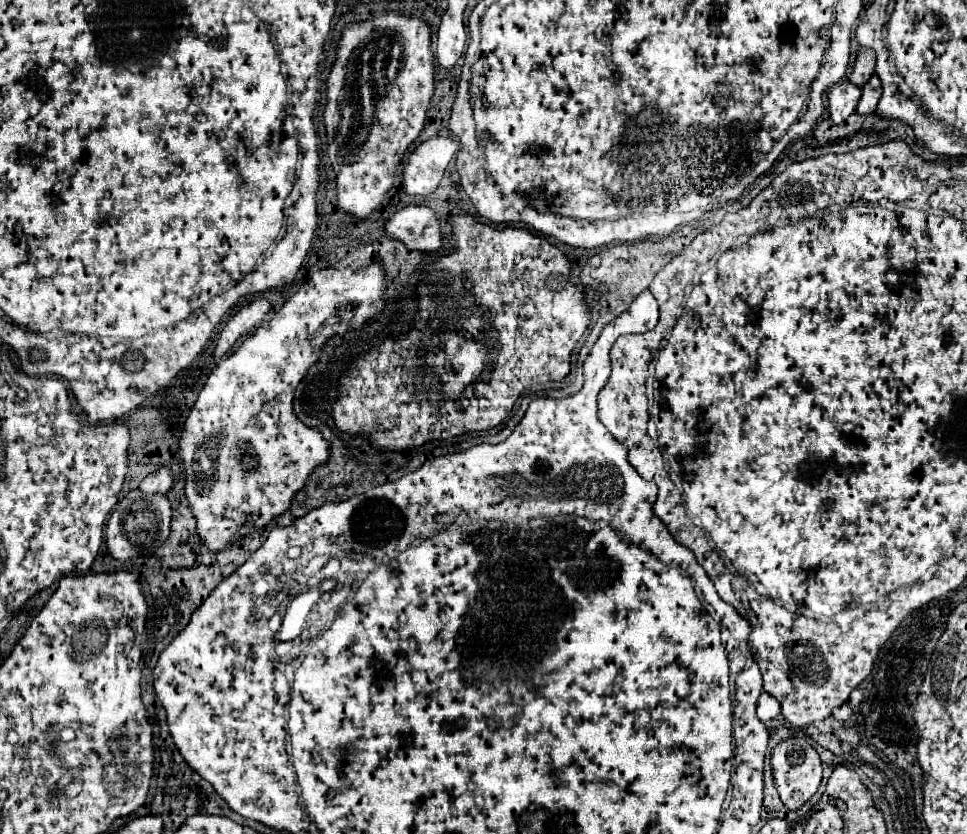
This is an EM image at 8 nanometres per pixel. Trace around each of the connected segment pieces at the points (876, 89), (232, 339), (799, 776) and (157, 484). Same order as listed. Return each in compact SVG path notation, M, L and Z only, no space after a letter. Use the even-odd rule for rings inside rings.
M872 74L870 80L862 86L862 98L860 98L860 102L858 102L856 112L858 112L858 114L872 114L872 112L876 112L876 106L878 106L880 96L882 96L880 78L878 78L876 74Z
M264 298L254 300L252 304L242 306L242 308L230 318L230 322L224 326L222 336L220 336L218 344L216 344L214 356L216 356L216 358L224 356L224 354L238 342L238 338L248 336L248 334L264 320L264 316L268 314L268 310L270 310L270 302L264 300Z
M788 738L780 742L770 756L770 766L772 766L772 776L774 776L774 786L780 794L780 800L788 810L798 810L802 808L820 788L822 780L822 766L818 752L810 744L808 738Z
M162 466L144 478L140 488L142 492L168 492L172 488L172 480L174 480L174 472L168 466Z

